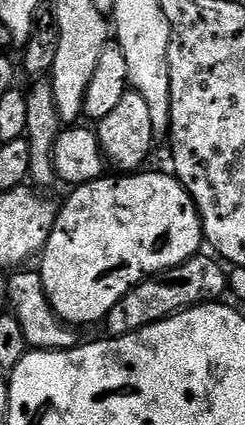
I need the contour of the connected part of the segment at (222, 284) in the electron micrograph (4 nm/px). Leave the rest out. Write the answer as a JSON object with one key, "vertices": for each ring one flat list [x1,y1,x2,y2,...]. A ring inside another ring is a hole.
{"vertices":[[199,252,193,258,184,260,174,268,168,268,159,274,146,278,136,288,117,301,112,312,104,319,105,333,112,338,128,336,148,324,156,324,168,316,178,314,193,306,202,306,205,302,217,302,228,290,228,274,223,263,217,257,206,252],[210,257,210,258,209,258]]}

